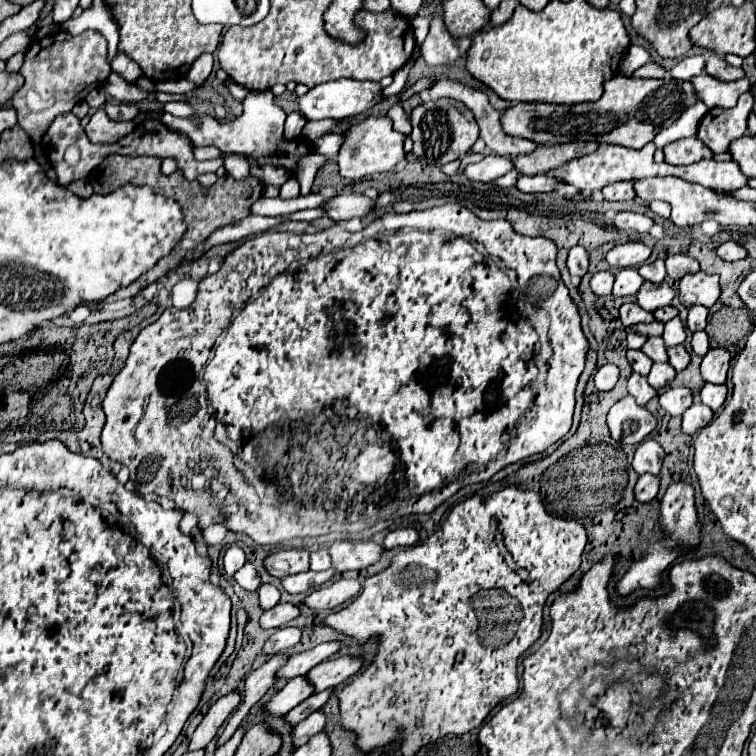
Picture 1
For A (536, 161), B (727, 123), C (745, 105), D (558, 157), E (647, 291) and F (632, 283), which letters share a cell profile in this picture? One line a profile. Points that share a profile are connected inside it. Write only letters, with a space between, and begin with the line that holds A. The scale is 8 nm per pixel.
A D
B C
E
F

